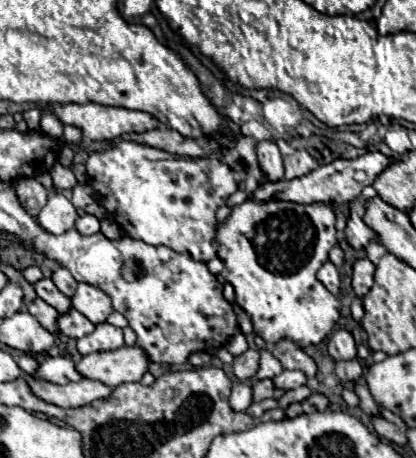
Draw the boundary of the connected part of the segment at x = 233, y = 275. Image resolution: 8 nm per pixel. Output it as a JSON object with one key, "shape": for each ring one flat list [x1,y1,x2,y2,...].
{"shape":[[246,199,242,205,236,205,232,207,232,215,218,225,218,233,216,233,216,241,218,241,218,257,224,261,224,271,222,271,222,277,234,287,236,291,236,303,250,315,252,319,252,325,254,325,254,333,260,335,266,343,274,345,278,343,280,339,290,339,294,341,296,345,300,345,302,349,308,347,308,345,318,345,320,341,324,341,330,331,334,329,336,321,340,319,340,301,316,279,316,271,328,261,328,253,330,249,338,243,338,237,336,237,336,211,334,211,334,205,332,203,316,203,316,205,298,205,298,203,292,203,292,201,252,201,252,199]]}

